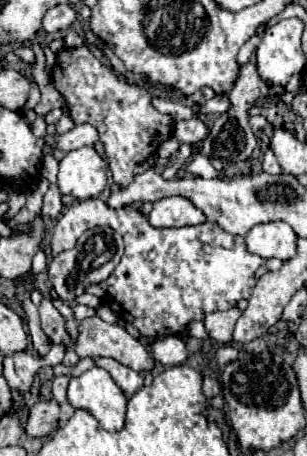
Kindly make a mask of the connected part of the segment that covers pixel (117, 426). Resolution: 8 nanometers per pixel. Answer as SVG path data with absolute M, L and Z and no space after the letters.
M93 366L81 376L71 378L69 404L73 408L91 412L109 432L117 432L123 428L127 398L113 382L109 372L99 366Z

